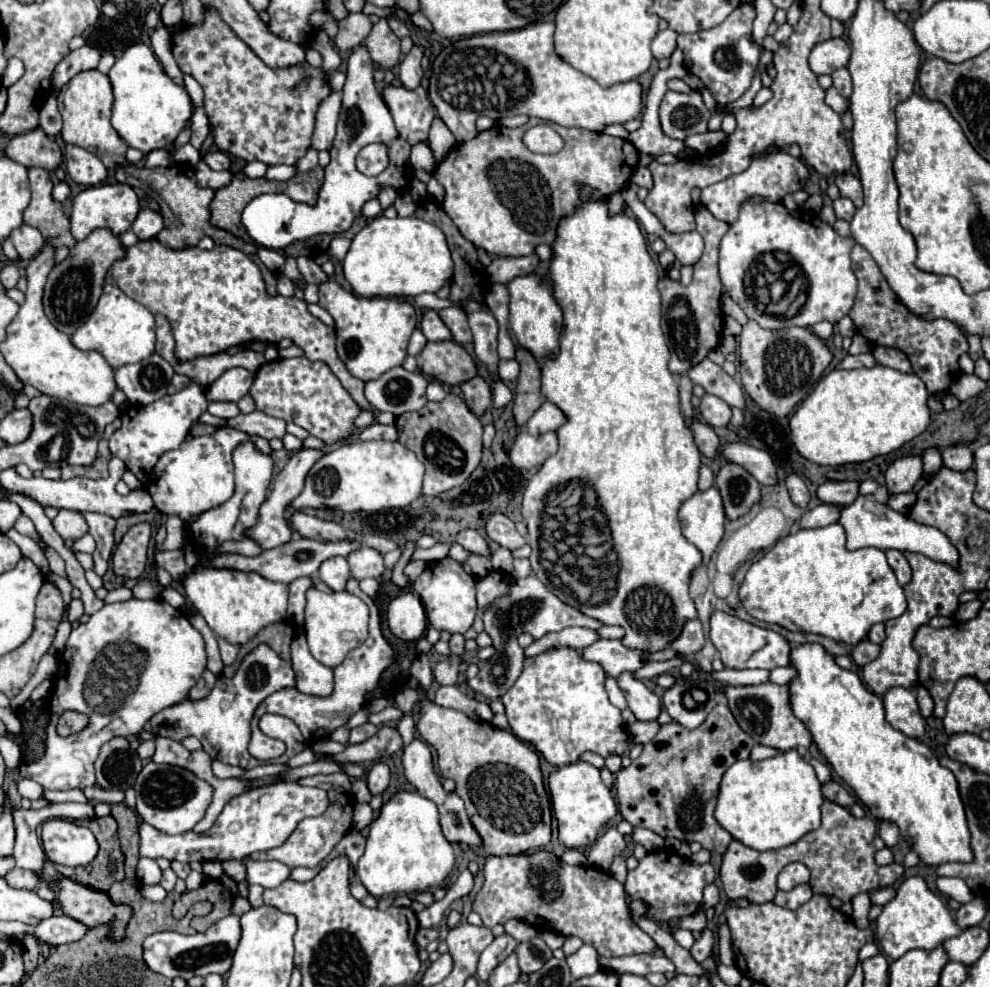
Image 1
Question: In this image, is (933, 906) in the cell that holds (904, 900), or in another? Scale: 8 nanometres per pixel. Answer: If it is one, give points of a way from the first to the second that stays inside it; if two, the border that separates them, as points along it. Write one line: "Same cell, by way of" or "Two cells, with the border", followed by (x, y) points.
Same cell, by way of (923, 904), (933, 911)

